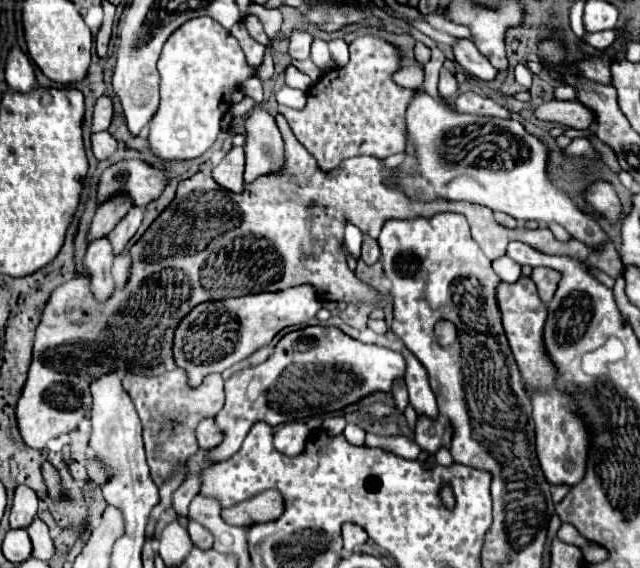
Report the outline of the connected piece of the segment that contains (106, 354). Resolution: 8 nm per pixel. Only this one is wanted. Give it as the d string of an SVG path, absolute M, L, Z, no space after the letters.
M276 114L276 124L286 144L286 166L278 176L262 176L252 184L246 184L244 192L232 198L234 202L218 202L218 184L214 180L206 180L206 170L200 170L192 178L186 178L178 184L176 198L172 200L172 204L150 224L150 228L142 234L142 238L130 248L130 258L132 258L130 278L122 288L116 288L108 300L98 302L94 298L90 290L90 278L86 276L78 276L54 290L54 294L46 302L42 322L38 324L36 330L28 380L16 406L18 428L24 442L30 448L44 450L48 440L78 428L78 424L86 418L86 410L92 404L90 384L98 380L102 374L110 374L122 368L126 372L142 376L160 376L168 370L174 370L176 362L172 344L178 324L194 306L202 302L274 292L298 284L312 284L314 288L318 288L318 298L322 302L332 300L346 304L370 304L370 306L380 304L382 300L374 300L376 296L374 290L362 280L358 280L358 276L346 266L346 258L340 248L344 238L344 222L352 222L362 232L368 232L372 238L378 238L380 228L388 218L418 218L418 216L430 218L438 212L460 212L468 218L472 238L478 242L478 246L490 260L504 256L508 242L520 240L546 254L566 254L580 260L588 260L590 266L604 270L612 278L622 276L624 264L612 240L608 240L608 244L602 246L600 250L590 250L586 244L578 240L558 242L548 228L536 228L536 230L528 228L524 230L522 226L514 230L504 228L494 220L492 210L478 204L454 202L444 198L436 198L430 202L410 198L404 190L398 190L388 182L390 176L396 174L396 168L386 168L384 160L374 156L350 158L348 174L338 174L336 180L334 174L318 168L318 162L298 142L298 138L290 130L282 114Z

